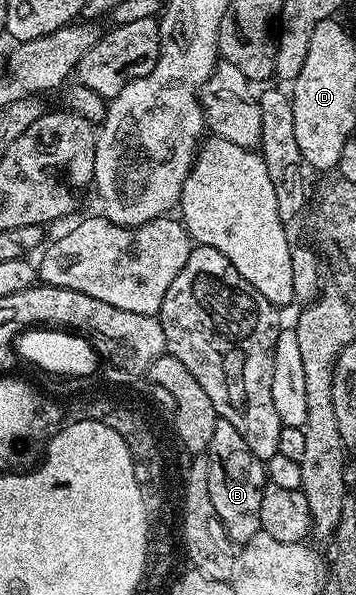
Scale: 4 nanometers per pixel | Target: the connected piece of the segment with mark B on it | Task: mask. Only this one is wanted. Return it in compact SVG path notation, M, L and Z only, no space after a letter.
M216 419L213 426L213 438L209 438L207 458L209 498L213 498L213 510L217 510L217 518L221 518L233 543L236 546L247 544L261 531L261 494L263 487L269 483L264 461L258 460L254 451L249 450L249 446L245 446L245 438L241 438L241 434L237 434L237 429L231 423L221 419Z

